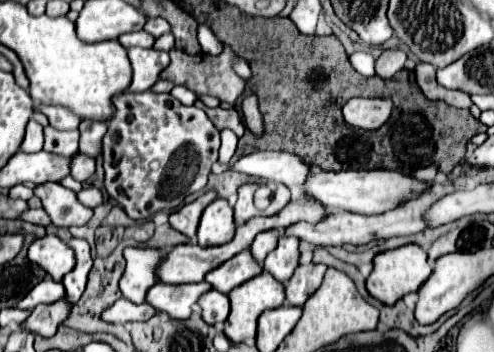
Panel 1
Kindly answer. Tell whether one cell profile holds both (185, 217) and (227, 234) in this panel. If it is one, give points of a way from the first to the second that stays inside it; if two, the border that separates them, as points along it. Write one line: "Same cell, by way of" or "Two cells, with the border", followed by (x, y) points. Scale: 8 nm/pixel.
Two cells, with the border (195, 241), (198, 226), (200, 223), (200, 218), (203, 214), (203, 211), (213, 201), (215, 201), (215, 199), (218, 198)

